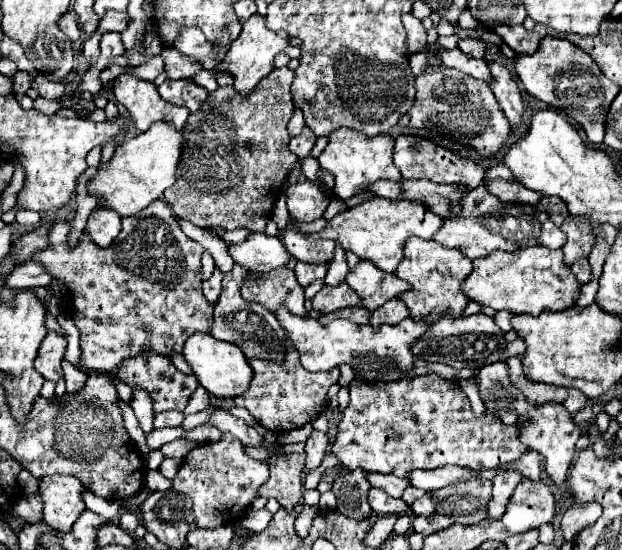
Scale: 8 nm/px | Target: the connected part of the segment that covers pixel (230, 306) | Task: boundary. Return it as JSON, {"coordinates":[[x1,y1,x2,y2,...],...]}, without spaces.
{"coordinates":[[234,264,232,272,224,276,222,280,222,294,218,304,214,306,214,322,210,328,210,334,218,340,226,340,236,344,246,358,250,356,266,356,268,360,280,360,280,356,286,352,288,348,288,336,286,332,280,328,276,316,266,310,264,306,256,304,256,302,248,302,240,296,240,284,244,282,244,276,248,272,244,272,244,268,240,268,238,264]]}

